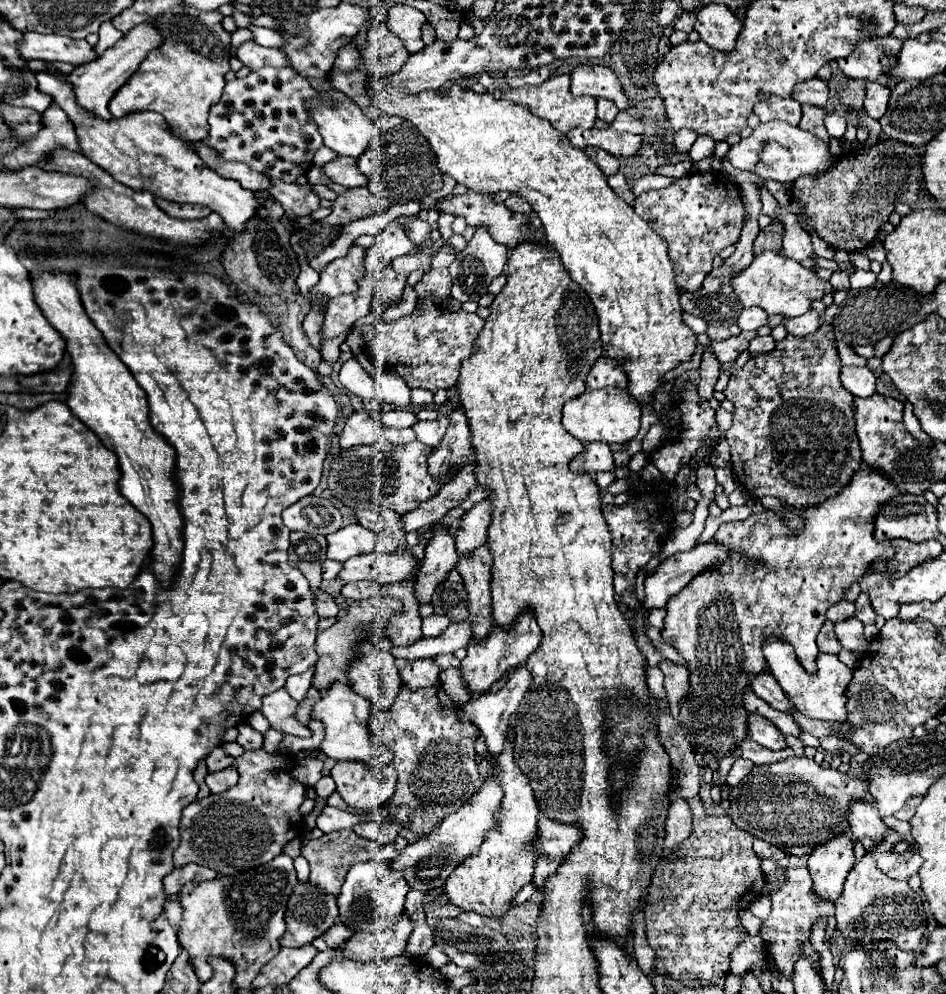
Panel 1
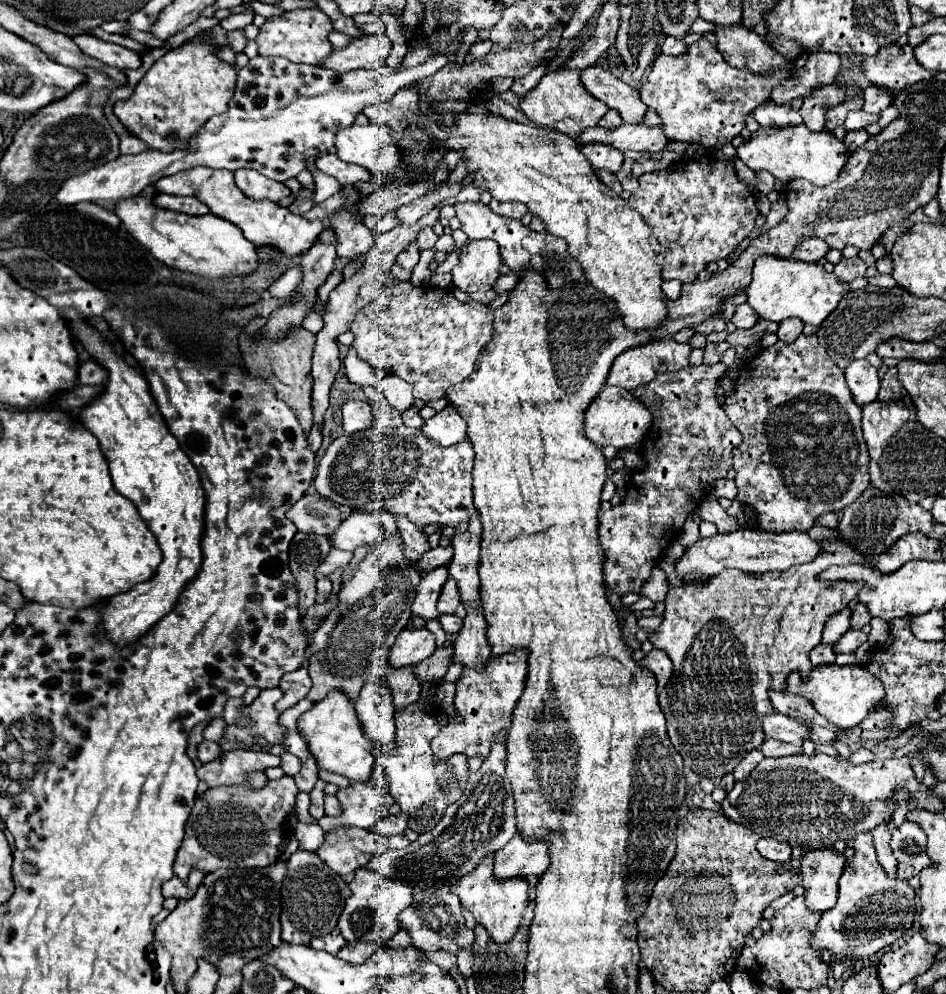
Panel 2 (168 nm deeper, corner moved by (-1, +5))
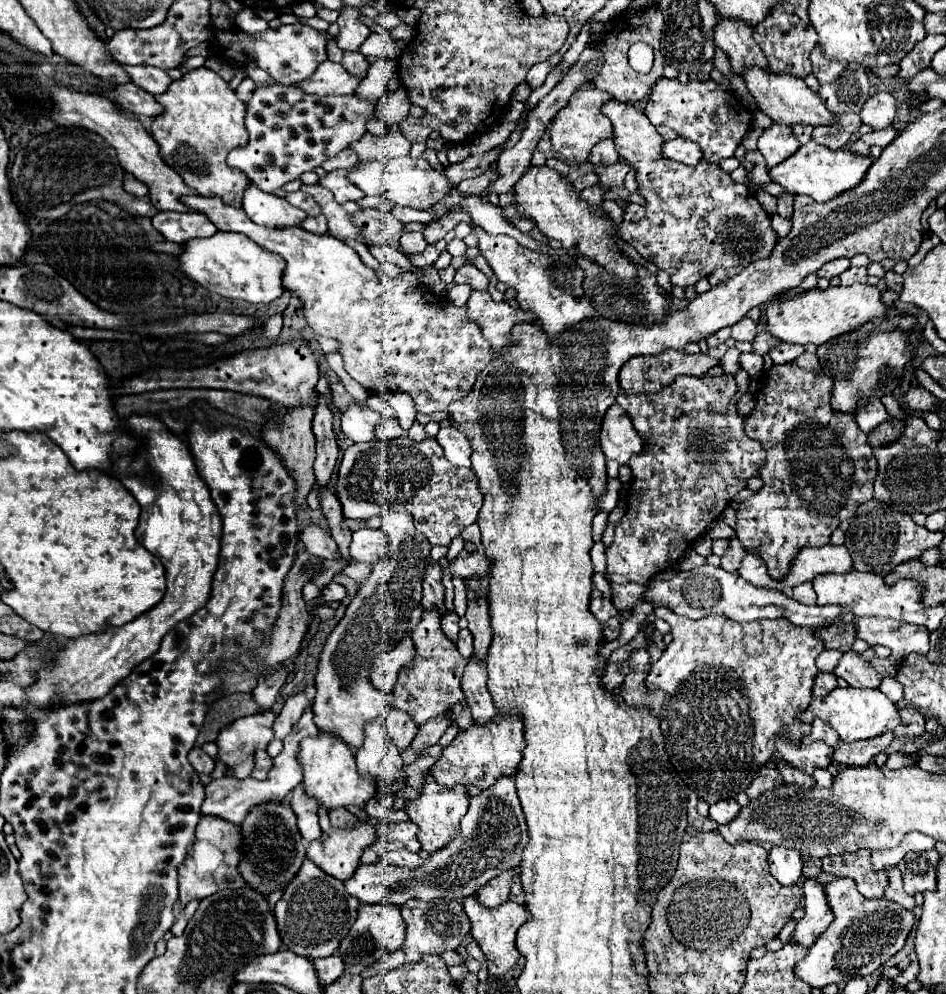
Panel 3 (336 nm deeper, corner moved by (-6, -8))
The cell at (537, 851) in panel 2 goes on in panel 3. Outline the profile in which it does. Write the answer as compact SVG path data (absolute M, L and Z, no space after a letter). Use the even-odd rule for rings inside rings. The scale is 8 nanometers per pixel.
M509 870L509 872L501 872L501 876L489 880L489 884L485 884L485 888L481 888L479 894L475 894L481 904L485 904L487 908L499 906L503 902L509 900L509 892L511 892L511 884L515 880L515 876L519 876L519 870Z

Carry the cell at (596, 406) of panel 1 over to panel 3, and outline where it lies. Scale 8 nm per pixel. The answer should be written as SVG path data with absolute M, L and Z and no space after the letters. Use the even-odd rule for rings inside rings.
M613 404L605 416L601 426L601 450L607 460L615 460L619 464L627 464L633 454L639 454L645 448L645 442L637 434L627 412Z

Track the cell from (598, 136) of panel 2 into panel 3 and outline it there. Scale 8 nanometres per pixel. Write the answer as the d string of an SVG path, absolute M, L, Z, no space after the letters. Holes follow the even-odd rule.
M685 138L667 140L667 142L663 144L663 148L661 148L661 154L663 154L663 158L667 158L667 160L677 160L677 162L689 164L689 166L701 162L701 150L699 150L693 142L685 140Z

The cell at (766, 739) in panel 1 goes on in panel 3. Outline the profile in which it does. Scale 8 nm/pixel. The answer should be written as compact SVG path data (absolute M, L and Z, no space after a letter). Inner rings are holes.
M777 738L777 752L783 760L789 760L795 768L801 768L805 774L813 774L815 768L827 768L831 762L833 748L825 742L813 744L791 744L789 738Z

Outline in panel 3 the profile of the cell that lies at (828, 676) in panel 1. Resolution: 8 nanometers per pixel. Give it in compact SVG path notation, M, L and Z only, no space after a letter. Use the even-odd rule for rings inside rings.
M835 688L823 698L813 698L813 702L807 708L815 718L821 718L831 724L833 730L837 730L839 738L843 742L855 742L855 740L867 740L881 736L887 730L893 730L899 724L899 714L895 704L879 690L879 688Z

